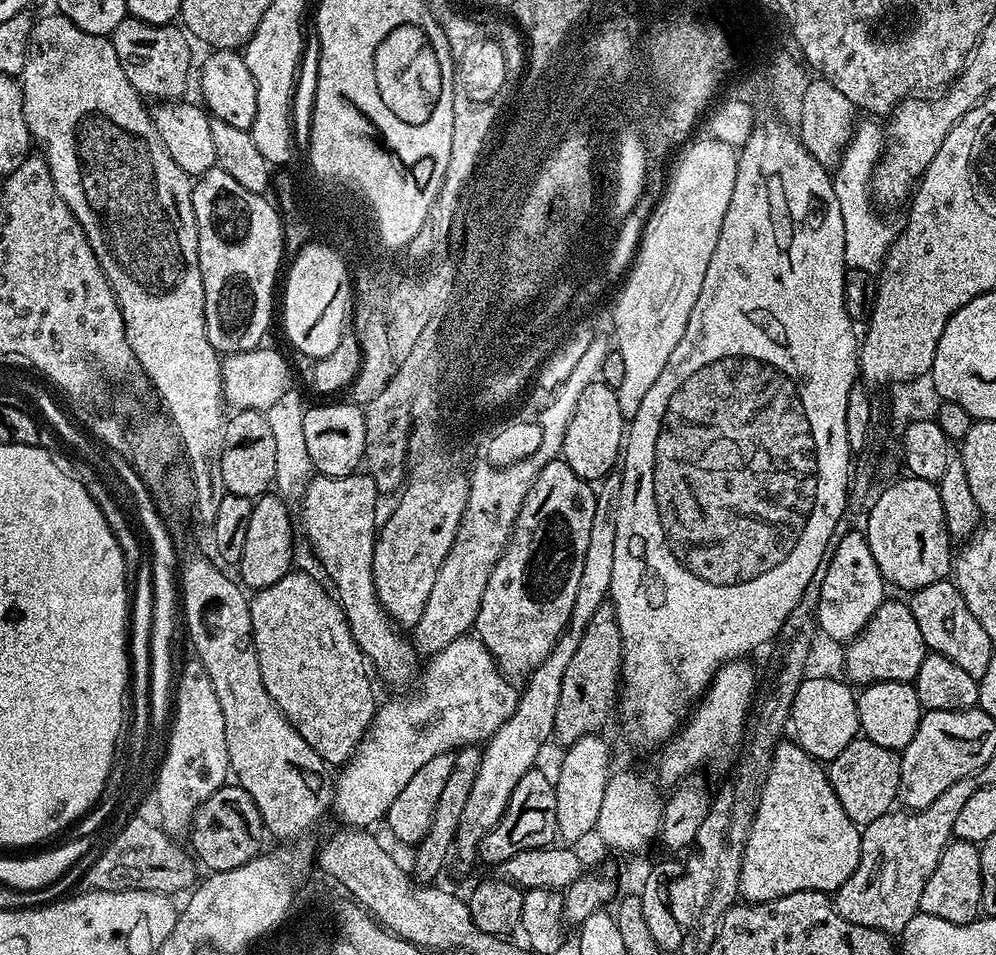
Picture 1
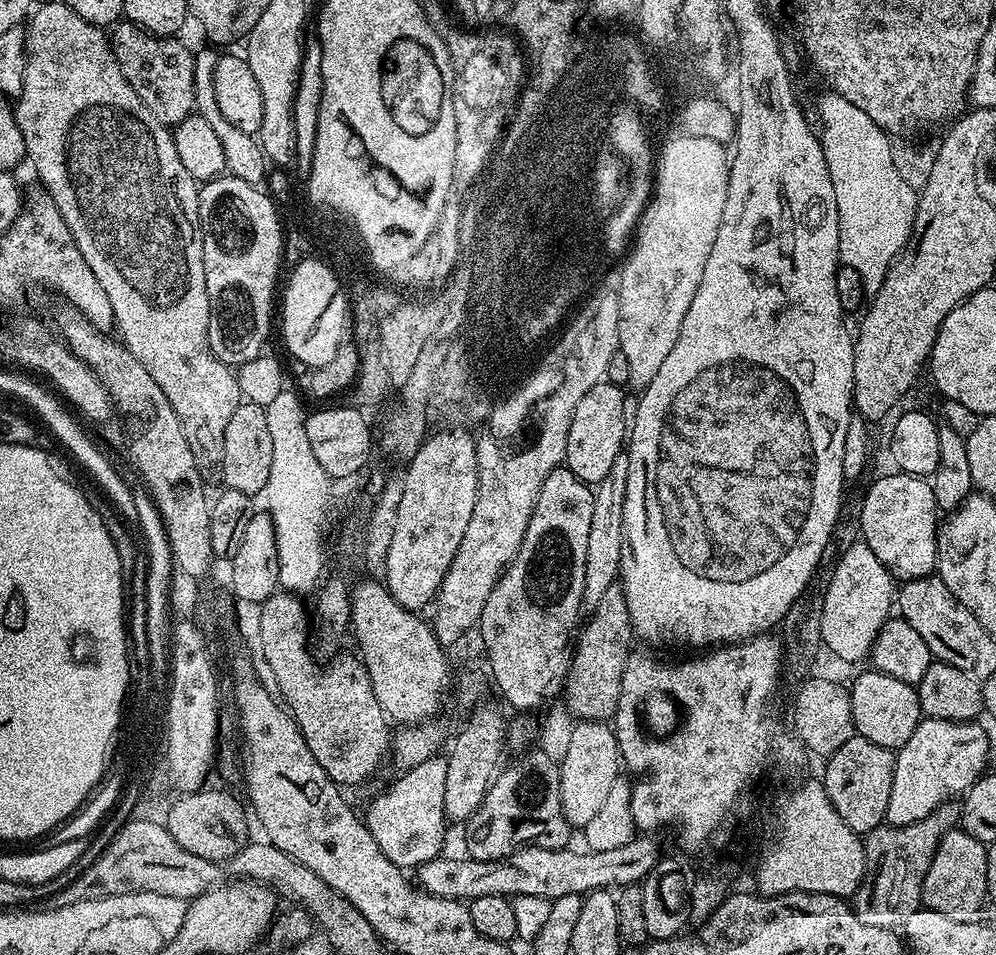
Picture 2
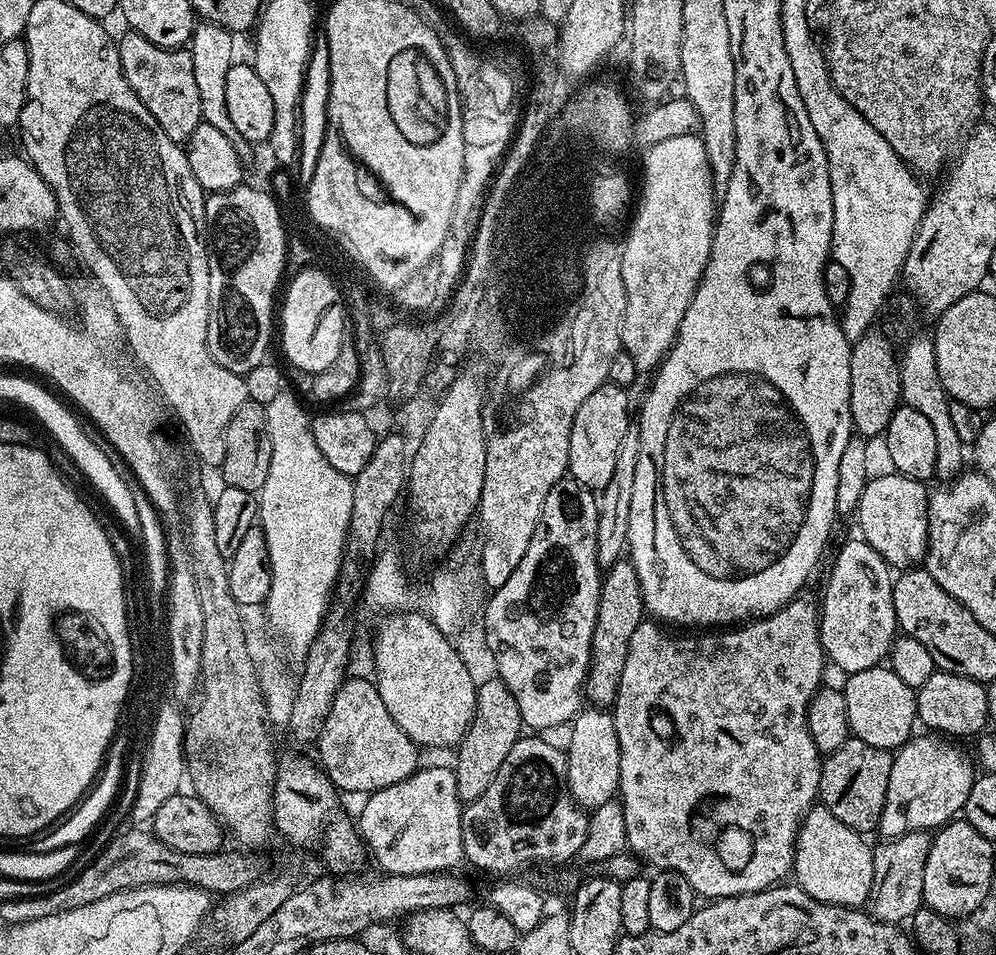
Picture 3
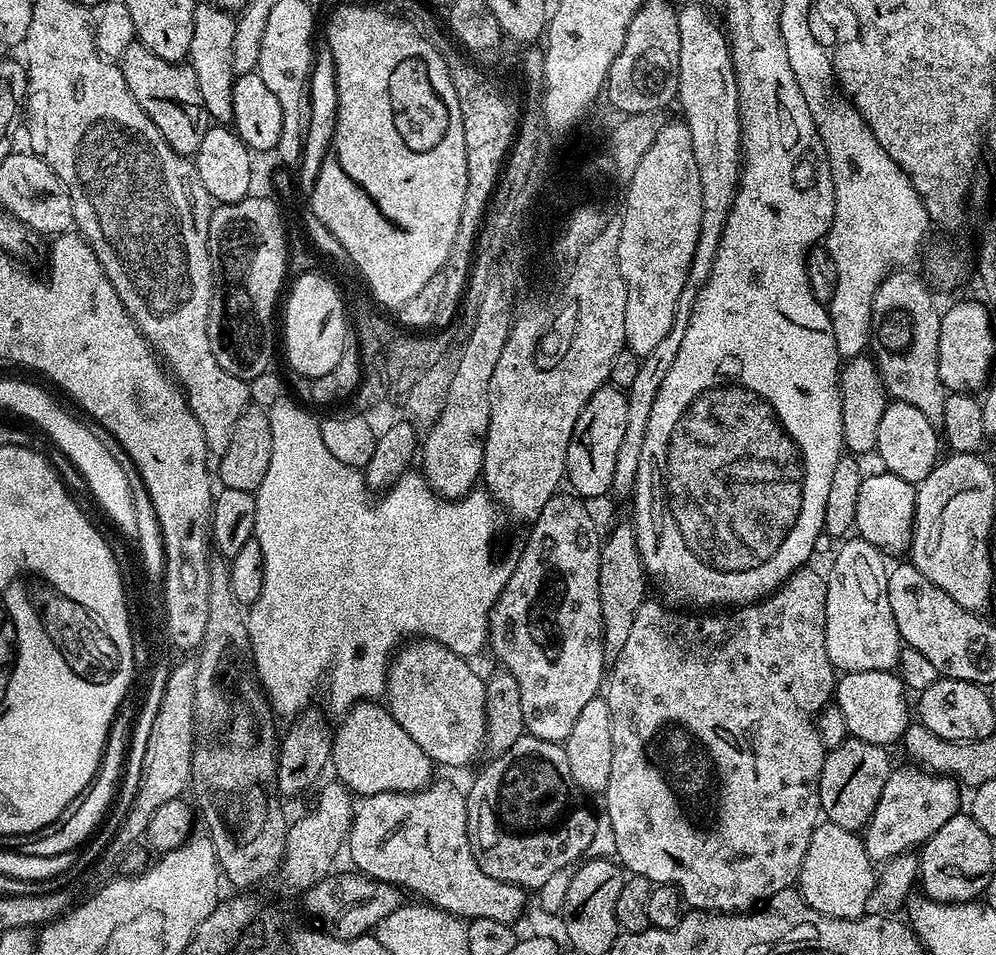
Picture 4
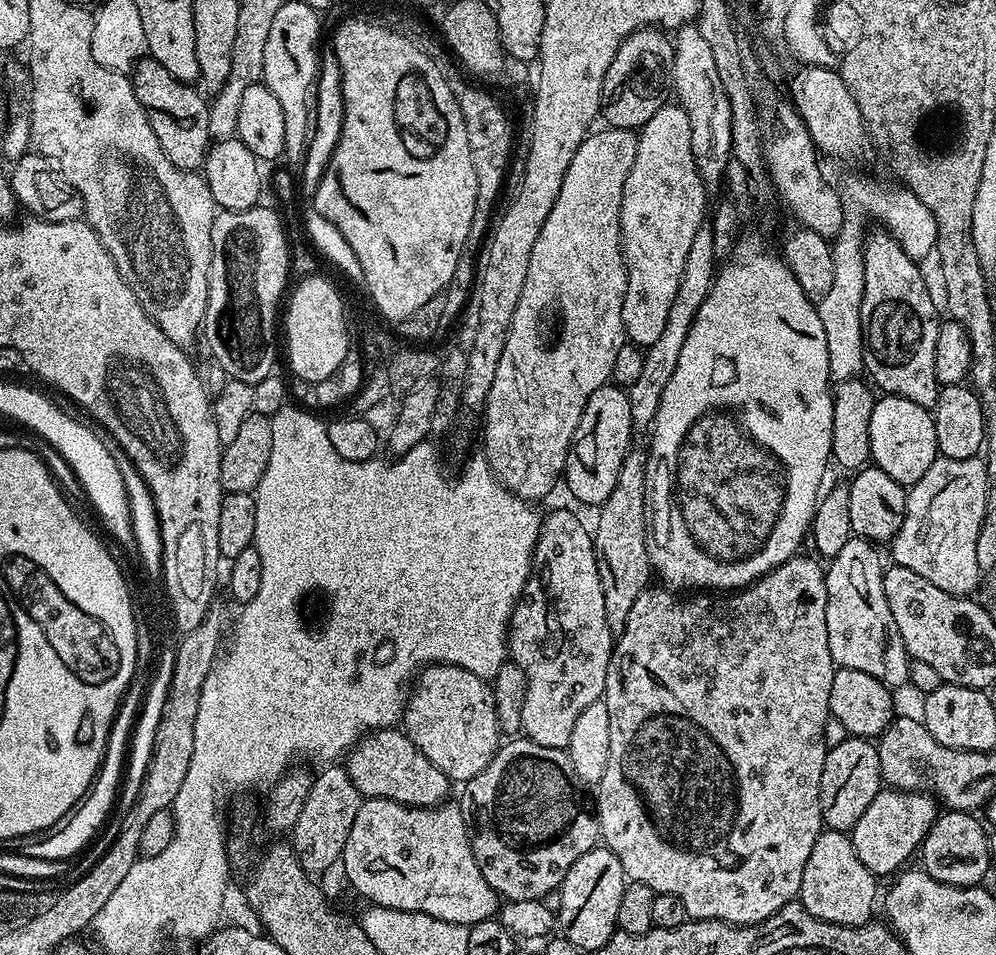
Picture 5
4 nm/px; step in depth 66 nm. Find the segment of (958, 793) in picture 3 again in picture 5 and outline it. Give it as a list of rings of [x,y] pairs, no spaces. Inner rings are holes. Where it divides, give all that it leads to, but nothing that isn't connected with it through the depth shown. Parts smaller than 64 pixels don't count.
[[[899,788],[881,790],[874,802],[866,806],[866,814],[862,814],[862,818],[858,818],[858,822],[852,827],[850,835],[854,854],[858,854],[862,866],[866,866],[866,870],[873,872],[876,877],[891,877],[907,865],[904,863],[915,852],[917,855],[926,834],[934,826],[937,815],[938,804],[931,795],[923,792],[902,792]]]

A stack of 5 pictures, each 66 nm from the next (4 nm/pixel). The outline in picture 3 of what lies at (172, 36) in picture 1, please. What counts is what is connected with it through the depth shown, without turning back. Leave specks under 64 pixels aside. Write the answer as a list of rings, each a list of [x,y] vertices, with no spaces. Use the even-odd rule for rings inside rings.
[[[131,30],[125,33],[124,37],[119,37],[118,47],[122,74],[126,82],[130,82],[130,90],[134,90],[142,106],[146,106],[150,114],[154,114],[166,138],[186,142],[202,123],[202,102],[198,98],[191,51],[184,48],[154,46],[154,42],[142,38],[142,34]]]

